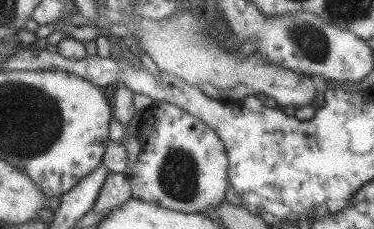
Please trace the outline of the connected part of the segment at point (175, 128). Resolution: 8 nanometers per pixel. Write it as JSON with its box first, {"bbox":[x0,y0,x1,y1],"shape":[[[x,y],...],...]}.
{"bbox":[130,102,228,213],"shape":[[[159,102],[141,112],[142,149],[130,177],[134,198],[169,210],[199,213],[225,202],[228,152],[222,138],[200,118],[169,102]]]}

